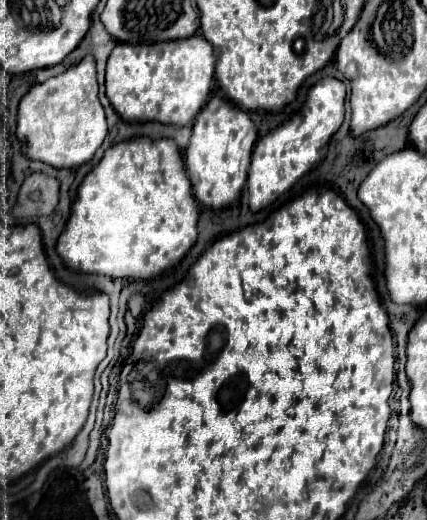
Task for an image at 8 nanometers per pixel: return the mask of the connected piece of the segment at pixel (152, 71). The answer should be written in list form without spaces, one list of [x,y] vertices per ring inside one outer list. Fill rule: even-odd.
[[[201,34],[157,44],[117,44],[107,62],[107,98],[125,122],[187,126],[205,106],[211,94],[213,74],[213,46]]]

